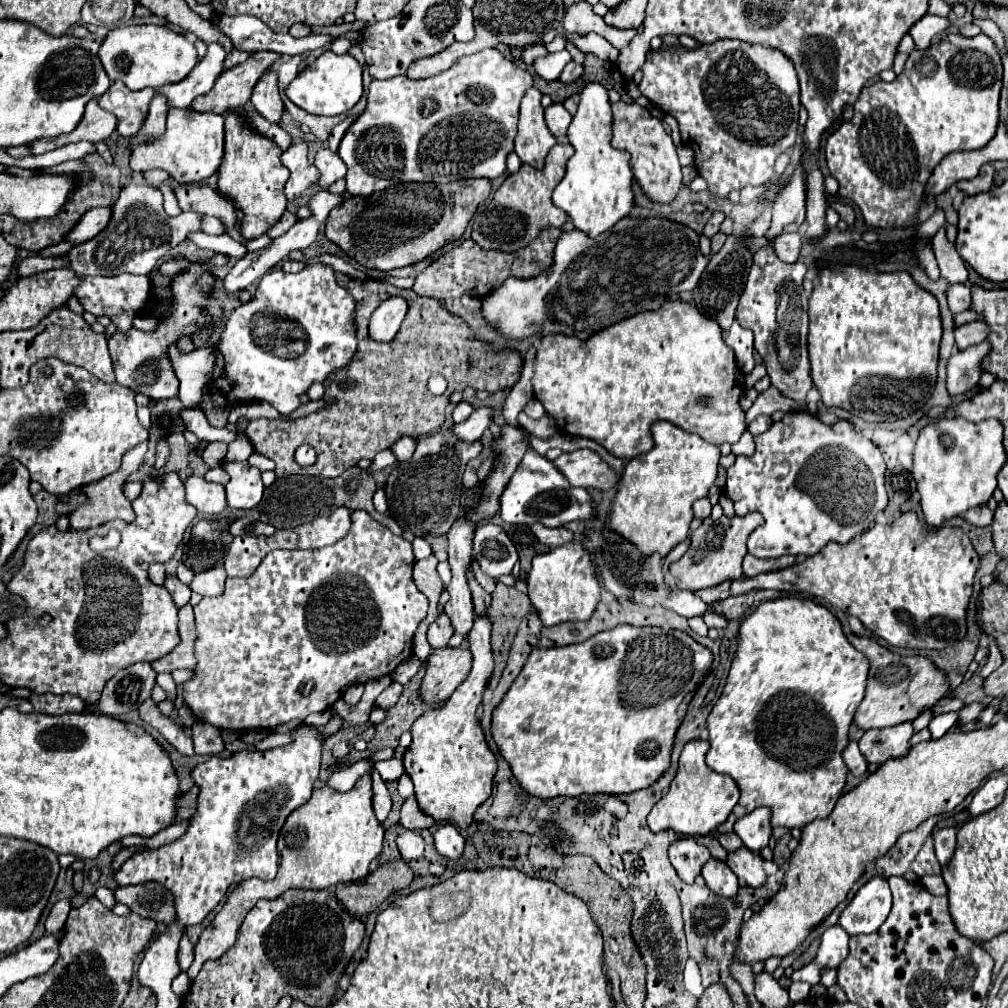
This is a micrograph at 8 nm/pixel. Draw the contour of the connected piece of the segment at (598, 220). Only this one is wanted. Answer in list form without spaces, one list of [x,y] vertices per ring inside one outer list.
[[[598,82],[588,84],[580,92],[578,112],[568,128],[574,156],[568,160],[566,176],[554,188],[552,200],[562,208],[578,230],[596,238],[598,234],[612,228],[618,220],[626,218],[634,206],[632,196],[632,170],[628,166],[630,154],[626,150],[612,148],[612,110],[606,88]]]

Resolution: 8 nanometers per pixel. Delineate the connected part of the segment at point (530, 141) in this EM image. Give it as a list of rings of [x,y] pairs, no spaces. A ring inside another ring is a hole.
[[[530,88],[520,104],[520,122],[514,142],[514,152],[522,162],[542,168],[550,148],[556,144],[556,138],[550,134],[544,122],[544,108],[540,104],[542,94],[536,88]]]

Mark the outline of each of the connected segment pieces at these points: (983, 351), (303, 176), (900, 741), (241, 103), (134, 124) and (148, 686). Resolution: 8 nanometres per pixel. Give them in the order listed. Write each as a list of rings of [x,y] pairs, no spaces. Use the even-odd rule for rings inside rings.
[[[984,340],[978,346],[970,346],[948,360],[948,392],[950,396],[966,396],[978,388],[984,374],[984,358],[988,356],[990,344]]]
[[[306,142],[293,144],[282,153],[281,162],[286,164],[286,168],[290,171],[289,179],[284,187],[287,200],[294,200],[306,188],[318,181],[320,173],[314,165],[310,165],[307,154],[308,146]],[[296,156],[300,156],[300,160]]]
[[[904,722],[890,728],[868,730],[860,738],[860,752],[868,762],[884,764],[892,758],[902,758],[910,750],[910,738],[914,736],[912,722]]]
[[[252,54],[246,62],[224,70],[214,82],[212,90],[198,96],[192,108],[214,114],[226,114],[232,108],[244,108],[250,102],[256,82],[278,60],[282,60],[280,54]]]
[[[114,82],[104,96],[100,96],[100,106],[108,112],[112,112],[118,118],[118,134],[124,138],[132,138],[146,114],[148,114],[148,104],[154,96],[154,90],[128,90],[124,82]]]
[[[138,662],[120,670],[104,686],[100,698],[100,712],[120,716],[130,710],[136,710],[144,700],[150,698],[154,684],[156,670],[150,662]]]

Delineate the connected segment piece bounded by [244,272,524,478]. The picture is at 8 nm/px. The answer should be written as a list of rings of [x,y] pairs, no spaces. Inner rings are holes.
[[[336,272],[336,282],[340,286],[346,286],[346,290],[354,296],[356,302],[356,336],[358,336],[358,350],[356,356],[352,358],[352,362],[344,368],[346,372],[346,380],[338,380],[338,376],[330,374],[322,384],[324,384],[324,396],[322,400],[326,402],[326,406],[314,414],[308,414],[304,418],[296,418],[296,420],[250,420],[246,426],[246,436],[252,442],[254,450],[270,460],[276,462],[276,476],[290,476],[290,474],[310,474],[310,476],[324,476],[324,478],[336,478],[340,476],[346,468],[354,466],[358,460],[368,458],[374,460],[374,456],[386,448],[390,448],[398,438],[402,438],[404,434],[408,436],[426,436],[430,432],[440,430],[440,426],[444,424],[444,408],[450,402],[450,394],[452,392],[462,392],[464,388],[474,388],[478,390],[488,390],[488,392],[496,392],[502,390],[506,386],[514,386],[520,380],[522,374],[522,366],[524,366],[524,358],[518,350],[514,348],[500,348],[498,352],[494,350],[494,344],[484,342],[480,338],[474,336],[474,330],[464,322],[462,316],[448,312],[440,300],[436,298],[424,298],[414,294],[412,290],[400,290],[388,282],[382,280],[352,280],[346,274]],[[392,296],[402,296],[408,302],[408,314],[396,334],[394,340],[390,342],[376,342],[370,338],[368,334],[368,320],[372,310],[376,310],[376,304],[392,298]],[[476,358],[480,358],[480,370],[472,368],[472,362],[476,362]],[[432,372],[440,372],[446,380],[448,380],[448,390],[442,396],[434,396],[430,394],[430,390],[426,388],[426,382],[430,378]],[[300,444],[310,444],[316,450],[316,462],[312,466],[300,466],[294,460],[294,452]]]

